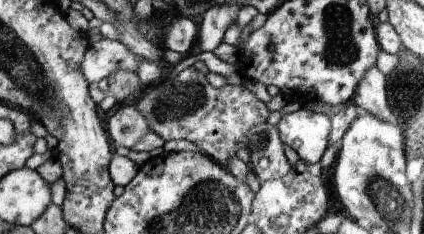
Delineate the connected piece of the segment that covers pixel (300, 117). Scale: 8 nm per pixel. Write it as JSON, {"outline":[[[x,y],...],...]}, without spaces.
{"outline":[[[301,107],[283,114],[276,125],[281,141],[292,147],[306,164],[317,163],[329,146],[330,117]]]}

